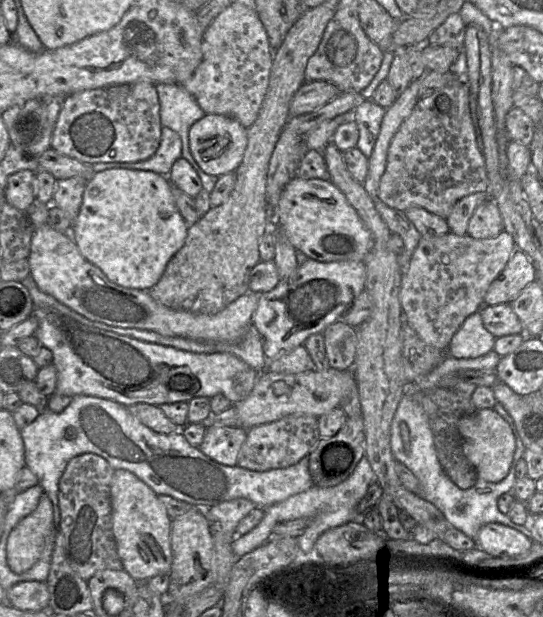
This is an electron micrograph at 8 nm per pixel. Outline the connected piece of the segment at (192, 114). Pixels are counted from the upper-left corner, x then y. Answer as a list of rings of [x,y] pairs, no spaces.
[[[155,84],[160,104],[160,121],[177,132],[182,141],[181,156],[185,158],[199,175],[203,188],[210,194],[219,176],[205,173],[195,161],[189,147],[189,129],[206,113],[195,98],[178,84]]]

